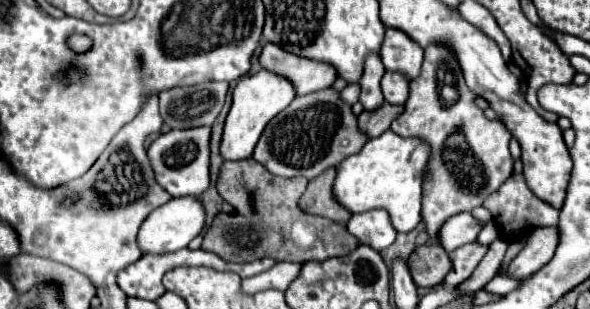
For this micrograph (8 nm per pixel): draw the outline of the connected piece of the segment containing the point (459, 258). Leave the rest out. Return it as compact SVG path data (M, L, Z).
M468 243L456 251L450 253L452 259L452 271L448 273L448 277L444 279L446 287L454 287L458 283L462 283L466 277L470 277L470 273L476 269L476 265L482 261L482 257L486 255L488 245L480 245L480 243Z

